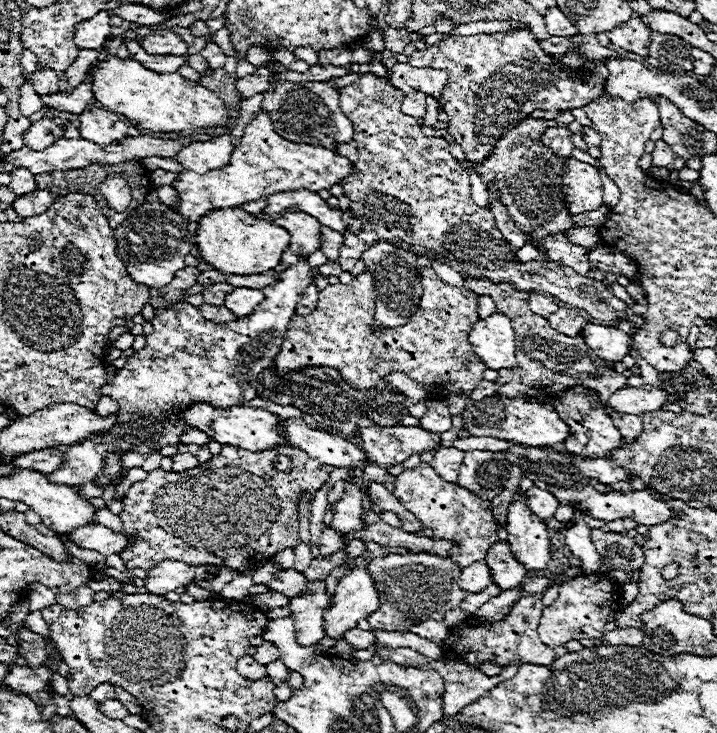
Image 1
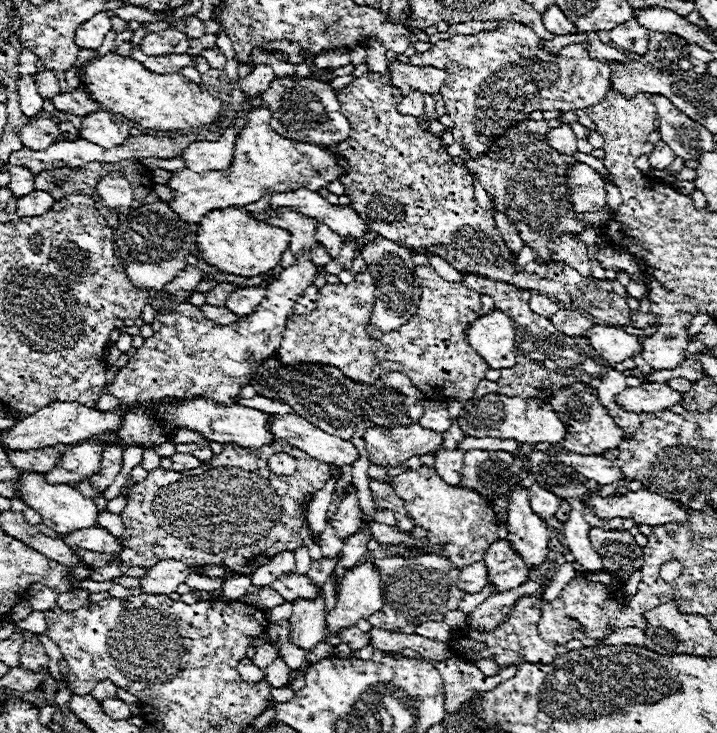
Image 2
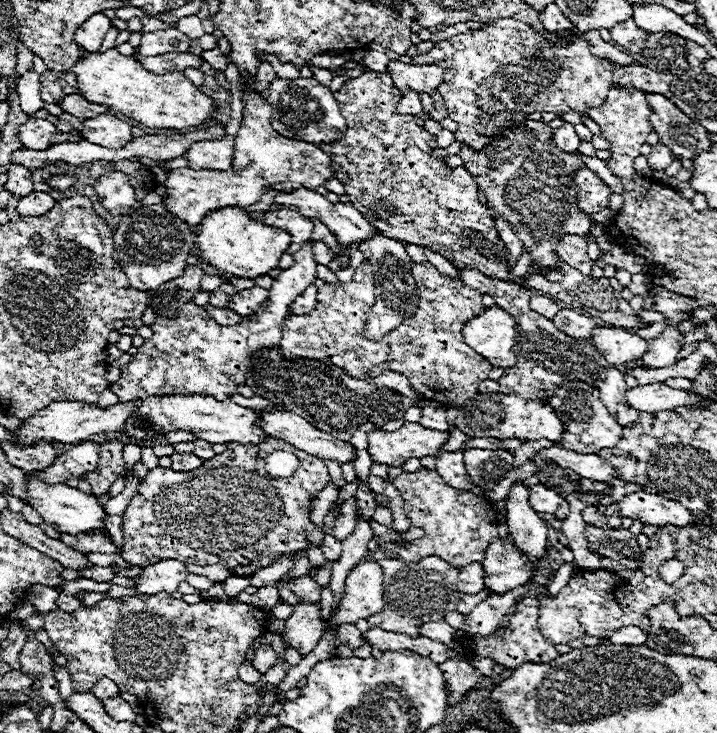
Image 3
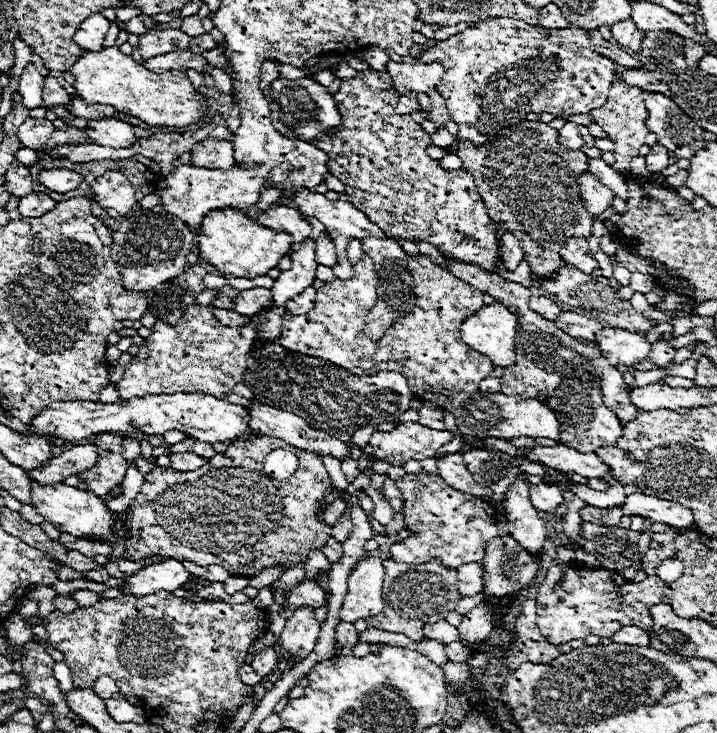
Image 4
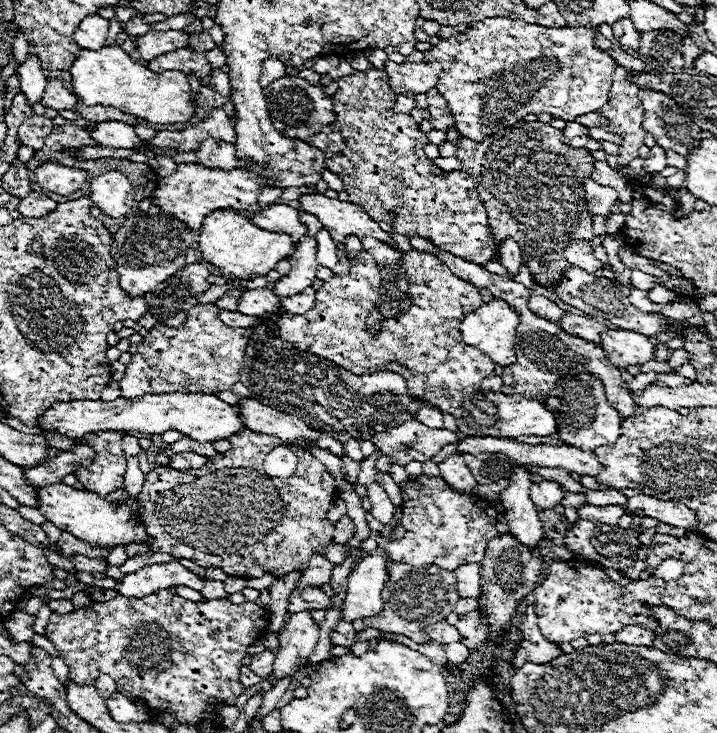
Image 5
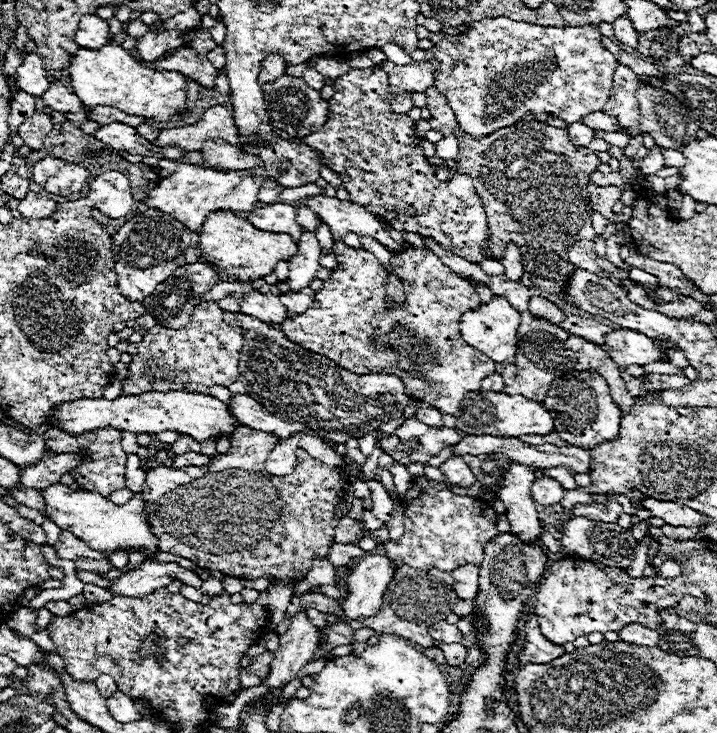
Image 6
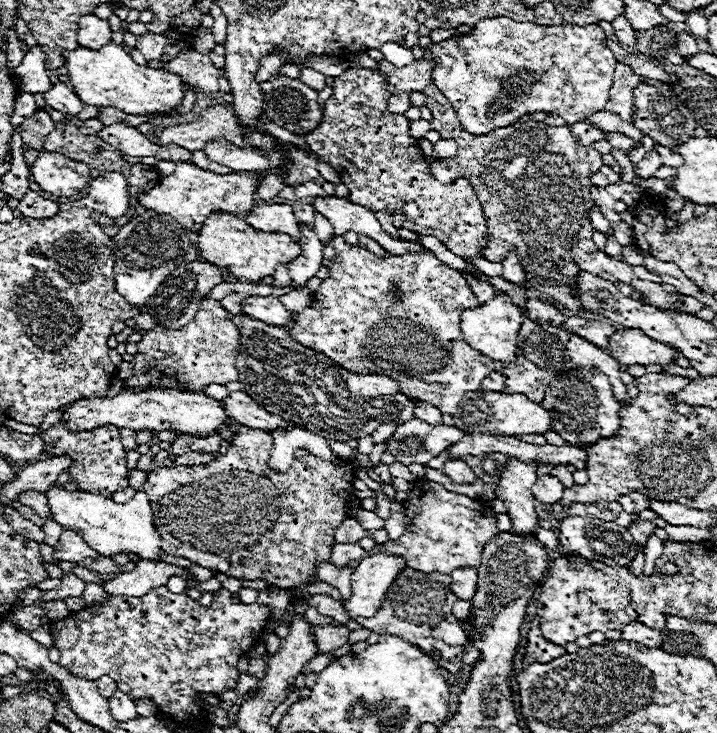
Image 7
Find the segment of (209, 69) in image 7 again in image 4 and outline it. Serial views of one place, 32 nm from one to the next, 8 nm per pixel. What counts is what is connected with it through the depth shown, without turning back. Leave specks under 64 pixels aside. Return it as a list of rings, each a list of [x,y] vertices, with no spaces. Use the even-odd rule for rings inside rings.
[[[178,50],[178,52],[168,52],[162,56],[146,58],[146,60],[142,60],[142,64],[148,66],[148,70],[152,70],[154,74],[168,72],[168,70],[184,70],[186,72],[188,68],[194,68],[204,74],[206,60],[200,54],[194,54],[190,50]]]

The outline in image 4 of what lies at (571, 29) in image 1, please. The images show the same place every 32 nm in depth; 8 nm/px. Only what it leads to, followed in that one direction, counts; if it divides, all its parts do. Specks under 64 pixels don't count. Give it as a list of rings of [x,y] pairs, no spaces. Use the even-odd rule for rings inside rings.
[[[548,4],[544,6],[542,10],[538,10],[538,20],[540,20],[540,26],[548,26],[548,30],[560,30],[564,26],[572,26],[560,12],[560,8],[556,4]]]

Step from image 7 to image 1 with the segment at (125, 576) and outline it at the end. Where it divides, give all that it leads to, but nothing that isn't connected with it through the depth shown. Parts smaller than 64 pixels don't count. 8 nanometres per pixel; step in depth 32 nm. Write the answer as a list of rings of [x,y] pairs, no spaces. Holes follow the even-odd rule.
[[[164,560],[160,562],[160,566],[148,570],[148,578],[146,578],[146,588],[152,594],[166,594],[166,592],[176,592],[176,588],[180,586],[190,586],[192,580],[202,582],[202,580],[214,580],[216,576],[210,574],[210,566],[208,564],[186,564],[186,562],[170,562]]]

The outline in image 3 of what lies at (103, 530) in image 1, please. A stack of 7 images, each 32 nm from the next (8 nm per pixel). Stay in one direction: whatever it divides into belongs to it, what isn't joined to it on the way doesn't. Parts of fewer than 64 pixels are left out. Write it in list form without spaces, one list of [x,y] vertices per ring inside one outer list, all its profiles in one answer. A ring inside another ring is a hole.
[[[90,530],[88,534],[62,534],[62,542],[66,542],[70,548],[78,552],[100,552],[100,554],[114,554],[118,552],[118,546],[114,540],[104,532]]]

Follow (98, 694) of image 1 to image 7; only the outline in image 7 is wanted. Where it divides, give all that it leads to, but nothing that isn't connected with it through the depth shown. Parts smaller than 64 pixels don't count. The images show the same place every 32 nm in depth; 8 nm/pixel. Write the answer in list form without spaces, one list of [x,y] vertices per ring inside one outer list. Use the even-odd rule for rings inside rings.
[[[100,676],[98,680],[96,680],[96,684],[98,684],[98,690],[100,690],[100,694],[104,696],[104,698],[110,698],[114,692],[116,692],[116,682],[110,678],[110,676]]]

